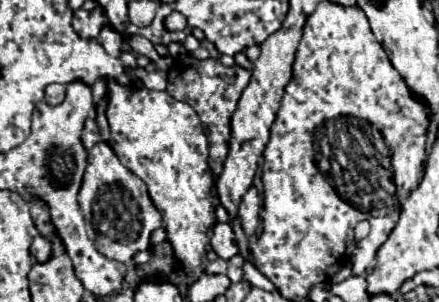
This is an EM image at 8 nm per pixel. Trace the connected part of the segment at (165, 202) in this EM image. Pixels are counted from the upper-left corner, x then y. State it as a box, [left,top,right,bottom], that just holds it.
[107,90,215,268]

